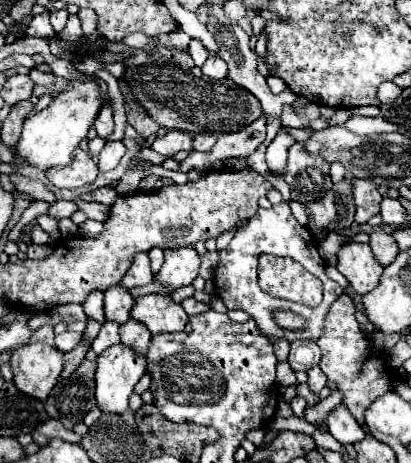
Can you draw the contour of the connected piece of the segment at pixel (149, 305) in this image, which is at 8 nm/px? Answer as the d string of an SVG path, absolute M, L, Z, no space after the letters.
M151 294L135 300L131 318L143 322L151 334L161 332L189 332L189 316L181 304L173 302L171 296Z

